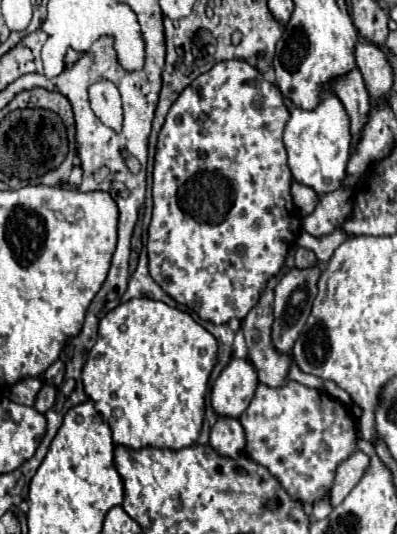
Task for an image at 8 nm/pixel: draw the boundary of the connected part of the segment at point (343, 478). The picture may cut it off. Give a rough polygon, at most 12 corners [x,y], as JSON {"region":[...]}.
{"region":[[356,451],[342,461],[330,491],[340,505],[368,469],[370,457]]}

